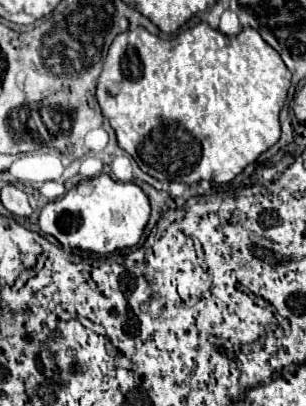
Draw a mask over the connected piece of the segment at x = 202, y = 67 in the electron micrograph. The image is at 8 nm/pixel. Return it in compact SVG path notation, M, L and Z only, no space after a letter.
M201 21L167 41L151 35L145 27L117 35L103 61L97 101L117 131L119 147L151 177L167 183L199 183L203 179L227 183L279 141L279 111L289 87L289 69L277 51L263 41L257 29L243 27L239 35L227 37Z

